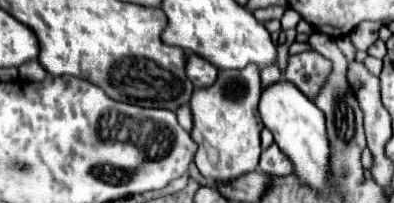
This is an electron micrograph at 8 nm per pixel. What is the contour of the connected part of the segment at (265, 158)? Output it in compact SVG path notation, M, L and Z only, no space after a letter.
M275 143L261 153L259 169L267 175L289 175L289 173L293 173L291 161L287 159L287 155L283 155L283 151L279 151L279 147Z

